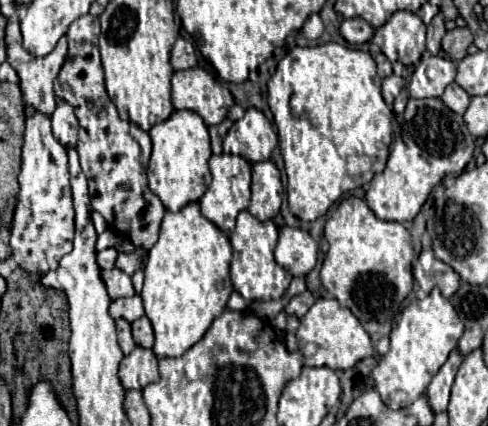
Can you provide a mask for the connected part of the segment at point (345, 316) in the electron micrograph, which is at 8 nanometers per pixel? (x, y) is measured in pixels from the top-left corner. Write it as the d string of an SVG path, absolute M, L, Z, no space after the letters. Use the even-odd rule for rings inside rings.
M318 299L308 309L308 315L300 319L296 339L298 339L300 353L304 357L304 365L308 367L330 367L334 371L350 369L358 361L374 355L374 347L362 323L352 315L350 309L340 307L336 299Z

